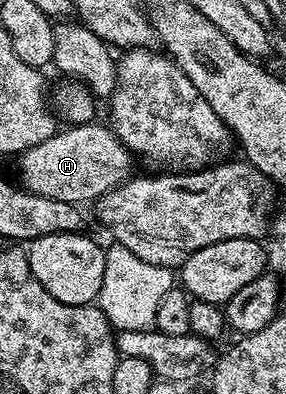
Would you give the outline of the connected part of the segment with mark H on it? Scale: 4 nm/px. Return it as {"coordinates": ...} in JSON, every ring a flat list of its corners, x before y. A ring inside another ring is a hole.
{"coordinates":[[90,123,72,124,69,129,60,128,45,143,37,143,37,147,29,147,19,158,19,177,24,189,37,195,45,195,49,199,61,199,70,205,79,205,88,201,94,203,118,185,132,176,131,161,133,154,123,146,116,133,111,132,106,124]]}

